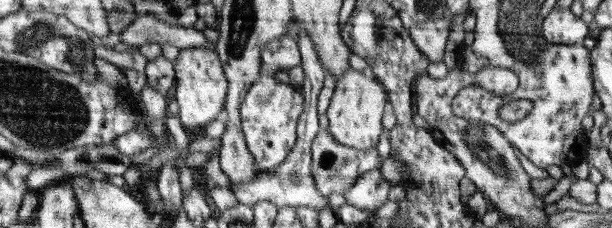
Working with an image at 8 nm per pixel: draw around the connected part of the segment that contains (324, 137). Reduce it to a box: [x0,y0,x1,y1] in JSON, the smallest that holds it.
[311,129,379,198]

